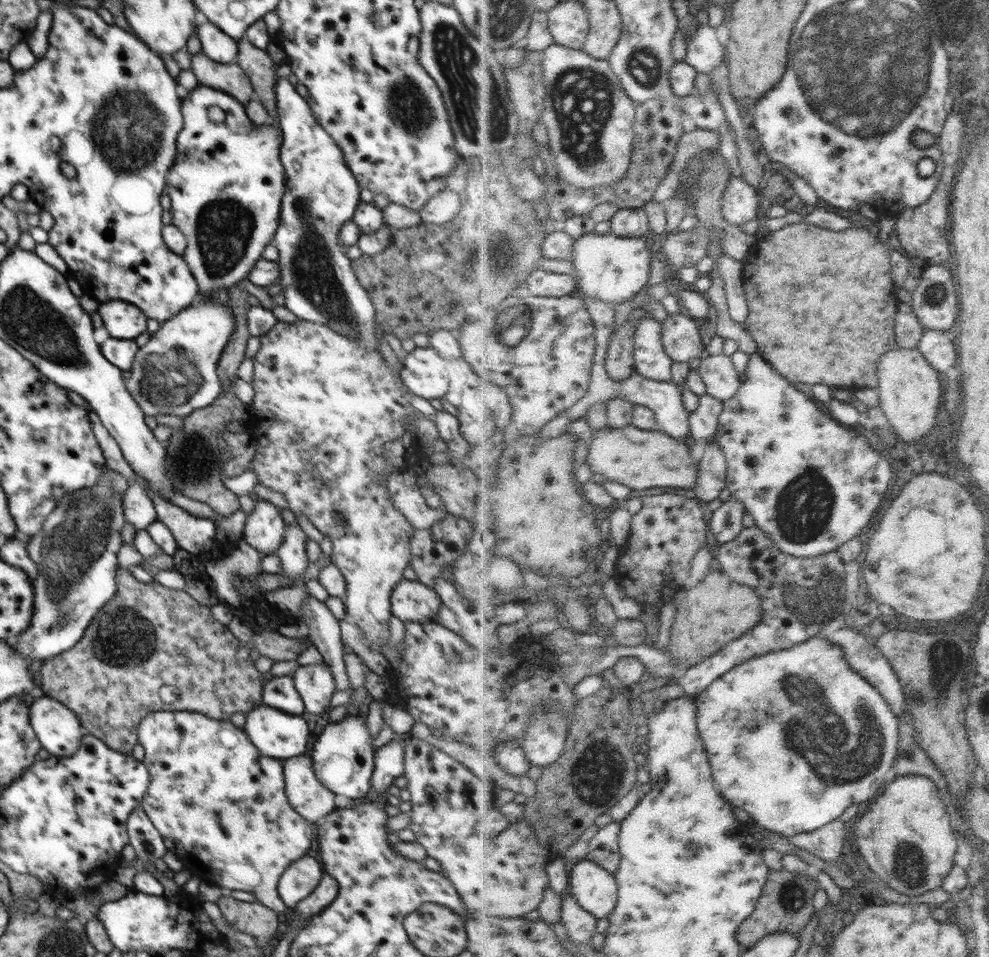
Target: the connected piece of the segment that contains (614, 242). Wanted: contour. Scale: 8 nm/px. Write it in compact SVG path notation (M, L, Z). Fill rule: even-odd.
M610 230L606 234L592 232L586 234L584 238L576 240L576 258L574 258L573 263L576 266L576 277L580 282L579 290L599 301L618 305L643 295L645 287L650 282L652 262L654 262L654 254L648 248L645 237L618 236L618 234Z

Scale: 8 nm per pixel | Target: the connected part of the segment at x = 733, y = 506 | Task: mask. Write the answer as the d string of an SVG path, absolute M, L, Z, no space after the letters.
M732 496L730 500L723 503L712 515L712 535L714 541L721 544L736 540L738 535L746 528L744 526L744 516L748 513L748 508L742 500Z

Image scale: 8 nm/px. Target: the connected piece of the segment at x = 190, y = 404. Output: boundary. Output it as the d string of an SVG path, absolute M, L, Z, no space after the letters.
M217 295L200 298L170 321L162 322L158 333L139 348L131 368L132 375L125 382L128 392L145 415L152 417L174 415L185 418L192 412L210 407L222 390L217 366L233 333L230 306L223 306Z

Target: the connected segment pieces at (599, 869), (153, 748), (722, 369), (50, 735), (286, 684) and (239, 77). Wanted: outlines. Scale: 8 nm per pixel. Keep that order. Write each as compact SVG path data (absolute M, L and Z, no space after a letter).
M590 858L574 866L571 872L570 892L584 908L598 918L610 918L620 900L617 875Z
M186 710L178 711L156 711L150 712L142 718L138 727L137 741L145 751L143 764L149 772L150 781L148 789L144 794L141 808L164 838L166 849L172 851L183 863L184 868L206 868L208 876L202 876L202 881L216 884L224 891L244 891L254 896L256 901L272 910L284 912L286 905L280 899L278 891L279 878L281 874L290 866L290 863L302 858L312 846L314 832L312 824L306 821L298 812L295 812L288 801L285 790L285 779L283 776L283 764L280 761L262 756L260 752L250 742L243 728L237 727L228 720L214 720L200 714L200 712L190 712Z
M720 354L704 356L698 372L701 374L707 390L716 398L727 401L741 391L744 378L736 370L736 364L731 356Z
M42 695L28 708L30 724L42 748L54 757L71 758L86 733L77 714L60 701Z
M290 675L274 677L265 681L262 690L263 703L282 712L301 715L305 711L304 702L294 686Z
M200 52L192 56L191 64L192 72L199 84L226 92L243 105L247 105L255 98L255 90L252 88L250 79L236 62L220 64L210 60L204 52Z

